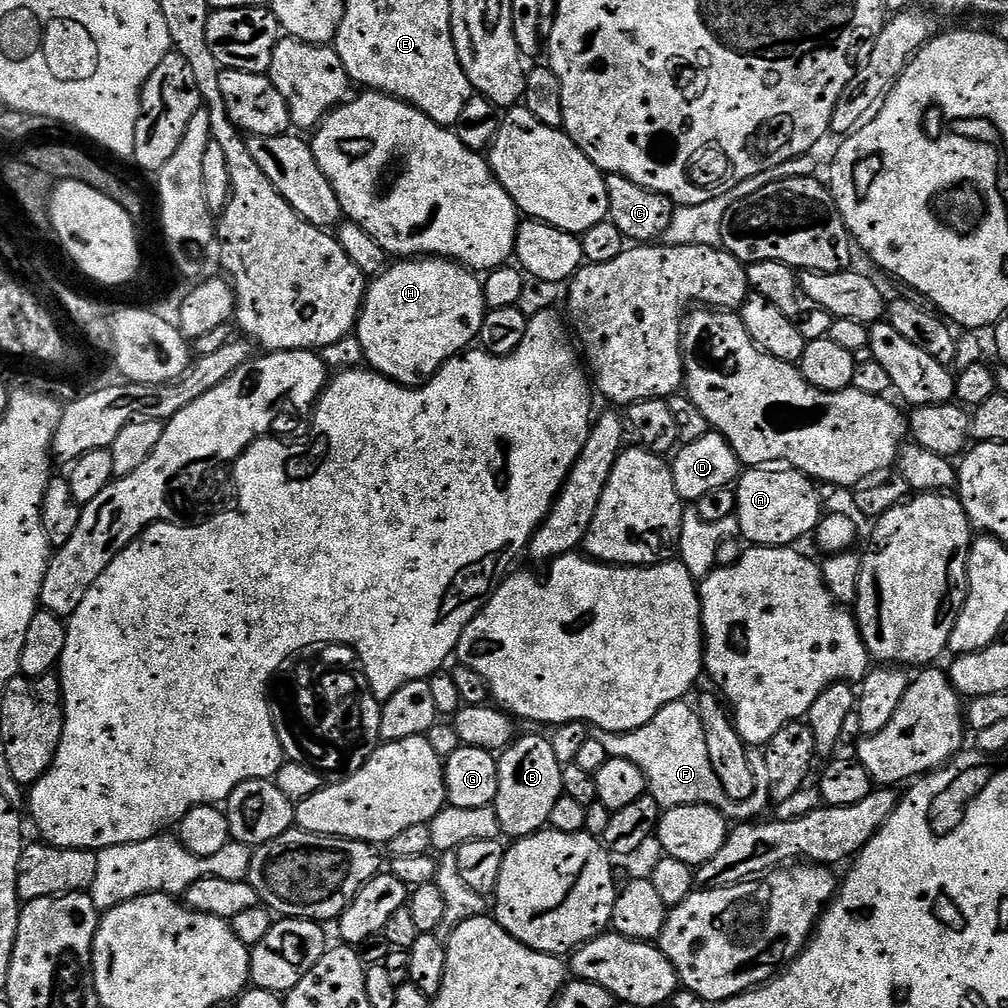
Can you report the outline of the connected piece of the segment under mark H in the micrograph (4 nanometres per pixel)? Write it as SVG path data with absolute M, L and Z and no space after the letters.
M404 258L385 268L383 274L375 277L375 279L367 285L364 293L364 304L360 308L360 319L356 322L354 335L358 338L358 342L362 346L364 359L367 367L371 369L371 371L379 372L380 375L385 376L387 380L394 381L395 384L419 386L427 384L428 381L431 380L432 375L434 375L447 360L454 359L455 356L461 355L461 353L471 349L473 345L477 343L480 331L482 330L485 311L484 286L481 277L473 272L471 268L466 268L454 260L446 260L443 258Z

